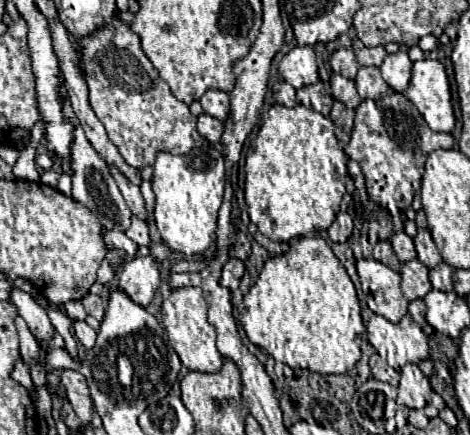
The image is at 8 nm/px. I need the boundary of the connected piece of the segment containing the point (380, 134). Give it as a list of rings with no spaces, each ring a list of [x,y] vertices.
[[[391,93],[379,101],[365,99],[357,107],[351,141],[345,147],[345,153],[361,165],[369,197],[395,214],[400,209],[407,209],[413,195],[419,191],[427,155],[435,149],[451,149],[453,143],[449,133],[431,131],[417,107],[401,93]]]

